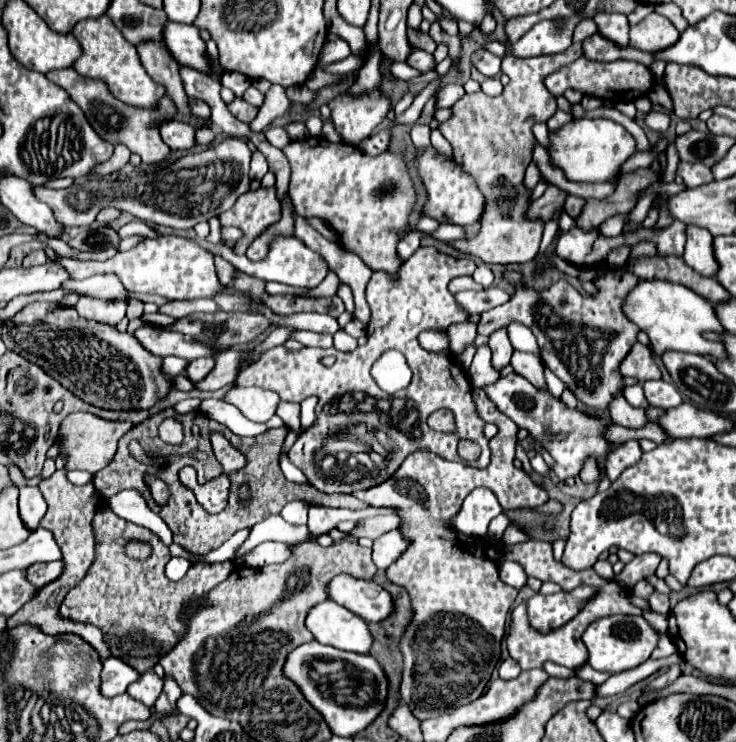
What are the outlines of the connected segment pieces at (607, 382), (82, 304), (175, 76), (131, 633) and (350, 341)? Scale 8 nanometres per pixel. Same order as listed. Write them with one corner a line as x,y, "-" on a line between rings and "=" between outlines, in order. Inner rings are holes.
505,270
503,280
515,288
509,302
495,306
481,314
481,320
517,320
519,324
533,330
541,356
553,374
563,380
573,394
595,412
605,412
613,394
623,388
617,364
625,358
625,352
637,340
637,324
633,324
623,312
623,300
633,286
637,286
637,276
633,274
611,274
597,280
599,292
591,298
583,298
565,280
555,282
549,290
537,292
523,284
523,274
517,270
=
81,296
79,302
75,304
75,310
79,316
95,322
105,322
105,324
119,324
125,318
125,302
105,302
89,296
=
139,44
137,52
141,56
141,64
147,70
147,74
153,78
153,82
165,86
165,96
169,96
177,110
185,116
191,116
189,108
189,98
185,94
185,88
181,84
181,76
177,72
179,64
173,60
159,44
=
107,500
93,518
93,530
97,536
97,562
103,568
95,568
93,564
89,576
85,576
85,580
81,580
81,584
77,584
65,596
61,604
61,616
75,622
101,626
113,656
133,666
137,672
147,672
185,636
189,616
195,612
195,604
229,576
231,564
193,564
179,582
169,582
163,572
165,564
169,562
167,546
149,528
119,518
109,508
-
133,536
141,536
141,540
153,546
153,554
143,562
127,558
123,552
125,542
=
339,330
335,336
333,336
333,340
335,340
335,348
337,350
343,350
343,352
351,352
351,350
355,350
357,348
357,340
353,338
353,336
349,336
345,330

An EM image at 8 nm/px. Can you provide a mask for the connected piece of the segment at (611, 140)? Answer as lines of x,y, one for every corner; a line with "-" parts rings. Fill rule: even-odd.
581,118
575,120
559,130
561,138
555,138
555,134
549,134
551,140
551,158
553,164
563,168
565,176
575,182
603,182
617,176
619,166
635,152
635,140
633,136
617,122
605,120
605,118

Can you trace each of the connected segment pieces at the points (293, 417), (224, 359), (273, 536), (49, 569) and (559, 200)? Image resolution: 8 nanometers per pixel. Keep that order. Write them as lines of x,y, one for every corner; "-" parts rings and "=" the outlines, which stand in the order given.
279,402
277,406
277,416
297,433
301,432
300,426
300,404
295,402
=
225,350
221,352
221,356
217,356
217,364
215,368
209,372
209,376
205,376
203,380
199,380
195,384
197,390
219,390
227,384
231,384
237,378
239,372
239,362
243,358
243,352
237,350
=
279,514
265,518
263,522
255,524
247,536
247,540
237,548
233,558
229,562
235,562
237,558
245,556
253,548
257,548
263,542
285,542
285,544
295,544
295,542
307,542
311,538
307,526
291,526
287,524
=
41,562
41,564
33,564
27,568
27,580
31,580
33,584
37,584
39,588
55,582
65,570
65,562
=
549,184
547,190
545,190
545,194
531,204
529,218
541,218
543,222
547,222
559,208
563,208
567,196
569,194
565,190
557,188
555,184

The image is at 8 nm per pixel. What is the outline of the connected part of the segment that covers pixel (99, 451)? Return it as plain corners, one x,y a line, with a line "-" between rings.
73,412
69,414
59,430
59,436
63,436
63,450
67,452
67,470
87,470
91,474
99,472
101,468
105,468
115,452
117,452
117,442
119,438
133,428
133,424
129,420
105,420
99,418
95,414
89,412

